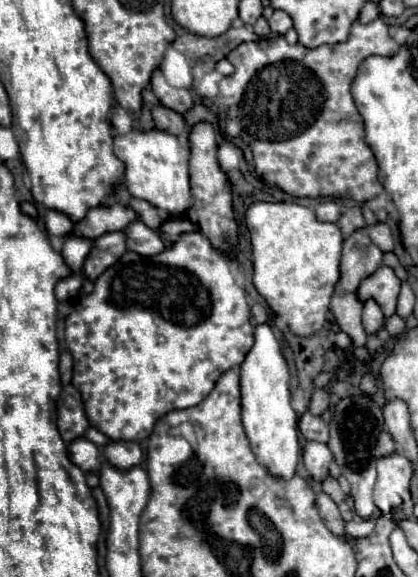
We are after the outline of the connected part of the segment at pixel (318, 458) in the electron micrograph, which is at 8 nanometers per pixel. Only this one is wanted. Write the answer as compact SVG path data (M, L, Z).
M306 443L304 455L302 455L306 471L312 475L314 481L322 483L328 477L328 467L332 461L332 453L324 443Z

